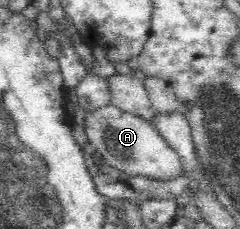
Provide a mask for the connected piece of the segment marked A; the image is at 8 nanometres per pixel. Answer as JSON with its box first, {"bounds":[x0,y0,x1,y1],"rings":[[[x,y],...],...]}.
{"bounds":[84,102,183,178],"rings":[[[110,102],[101,107],[85,111],[84,130],[88,141],[101,153],[101,156],[113,168],[129,175],[147,178],[175,177],[183,173],[177,153],[166,143],[160,131],[140,116],[123,112]]]}

